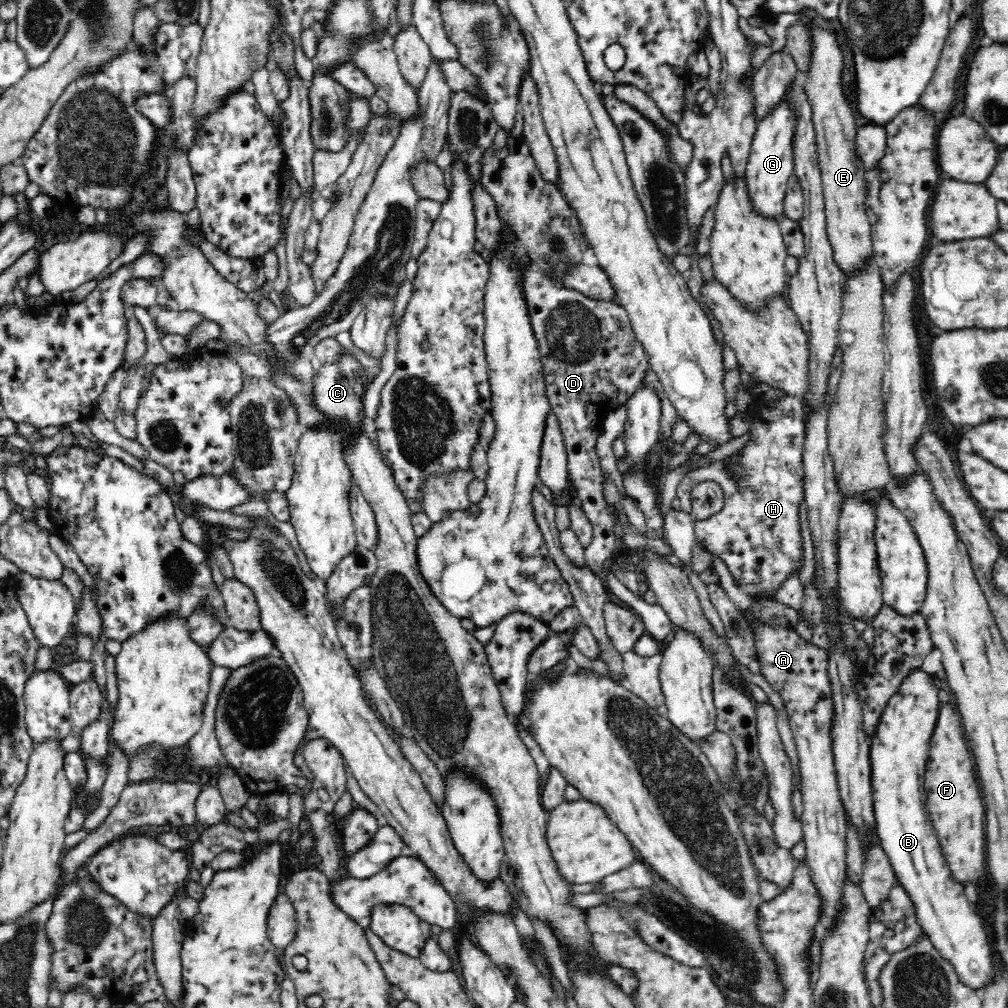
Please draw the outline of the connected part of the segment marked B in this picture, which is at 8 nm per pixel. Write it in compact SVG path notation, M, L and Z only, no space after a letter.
M922 667L913 668L900 683L898 692L887 703L876 733L870 738L870 760L872 767L872 786L874 799L874 816L880 845L890 859L898 881L904 885L910 899L914 901L916 918L922 930L934 943L934 947L954 965L962 982L980 991L983 986L996 975L992 962L990 945L984 933L982 919L978 913L970 909L970 902L964 893L964 887L954 880L946 859L939 849L938 838L931 825L930 815L926 808L926 789L924 788L924 773L929 757L934 729L941 713L940 688L934 676L924 672Z

